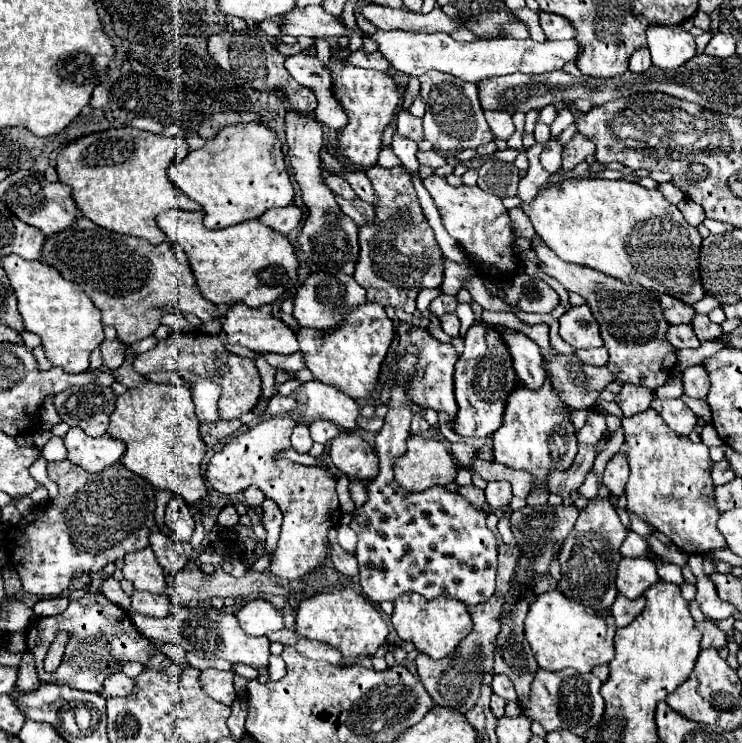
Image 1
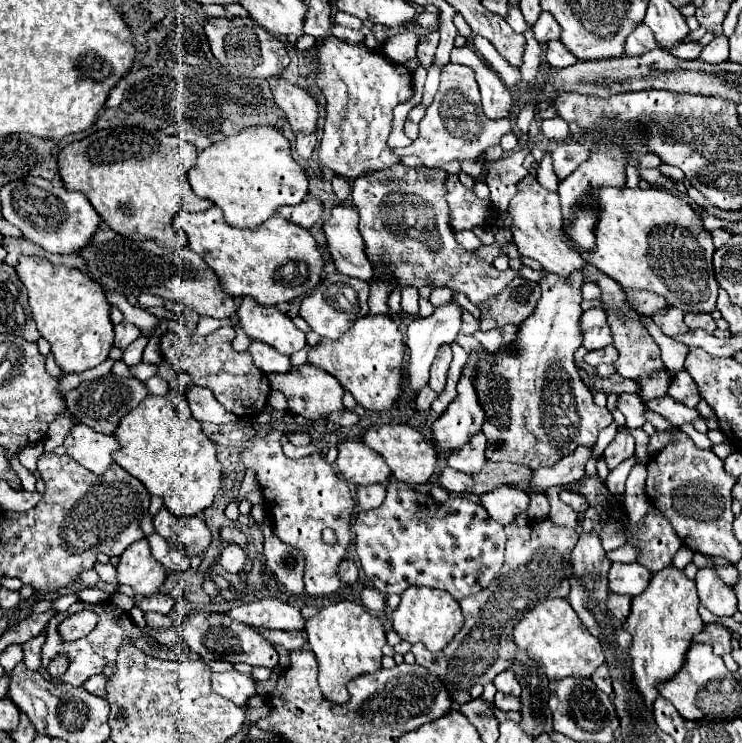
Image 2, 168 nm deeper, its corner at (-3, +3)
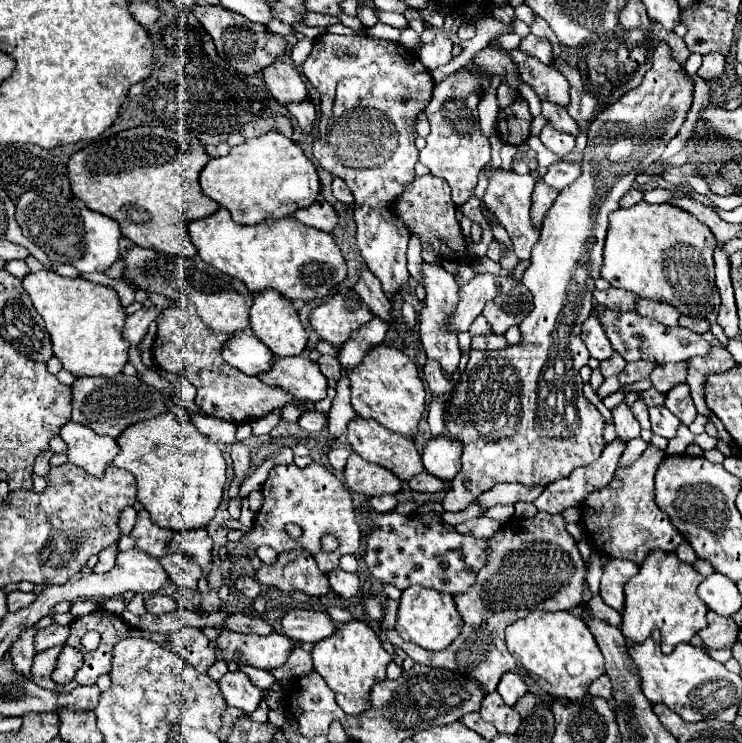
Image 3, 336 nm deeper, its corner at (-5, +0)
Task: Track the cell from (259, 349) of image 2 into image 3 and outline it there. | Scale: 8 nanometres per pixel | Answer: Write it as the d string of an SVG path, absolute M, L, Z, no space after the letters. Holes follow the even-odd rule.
M237 332L233 338L229 338L223 344L221 354L227 364L239 368L249 376L269 370L269 364L273 360L273 352L269 352L269 348L265 348L257 336L247 332Z

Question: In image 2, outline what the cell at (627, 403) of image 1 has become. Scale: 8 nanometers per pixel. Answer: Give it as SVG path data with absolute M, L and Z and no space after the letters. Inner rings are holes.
M667 371L643 377L643 379L637 381L637 385L639 385L637 395L643 399L643 403L647 403L647 401L651 401L655 397L665 397L667 389L669 389L669 383L671 383L671 377L669 377Z

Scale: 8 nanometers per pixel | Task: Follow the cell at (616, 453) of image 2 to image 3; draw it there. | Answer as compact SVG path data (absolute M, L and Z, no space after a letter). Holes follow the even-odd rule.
M625 402L617 404L617 406L611 410L611 414L613 414L613 420L615 420L615 428L617 428L619 438L631 440L631 438L639 436L639 432L641 432L639 422L637 422L637 418L633 416L631 408L629 408Z

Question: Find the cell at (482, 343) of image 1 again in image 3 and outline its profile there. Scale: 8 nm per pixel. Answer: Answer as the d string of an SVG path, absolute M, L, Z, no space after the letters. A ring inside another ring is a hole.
M447 436L431 438L423 450L423 466L431 476L443 482L451 482L459 472L461 462L461 442L449 440Z

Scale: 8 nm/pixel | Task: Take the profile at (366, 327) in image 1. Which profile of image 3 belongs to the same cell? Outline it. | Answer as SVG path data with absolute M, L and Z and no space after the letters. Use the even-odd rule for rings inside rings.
M391 346L373 348L363 362L351 372L351 404L363 418L373 418L383 428L409 440L417 436L421 414L425 412L425 386L419 370L409 356Z

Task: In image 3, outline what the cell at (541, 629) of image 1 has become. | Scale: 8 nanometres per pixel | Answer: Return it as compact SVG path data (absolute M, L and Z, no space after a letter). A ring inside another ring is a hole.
M531 612L529 616L509 624L509 628L505 630L505 642L507 642L507 650L513 654L513 658L517 660L517 672L521 676L529 676L531 680L535 680L535 684L545 690L547 694L555 696L555 698L567 698L567 700L579 700L581 696L587 694L589 686L601 676L605 674L605 662L603 662L603 654L593 638L593 634L589 632L587 624L571 614L571 612Z

